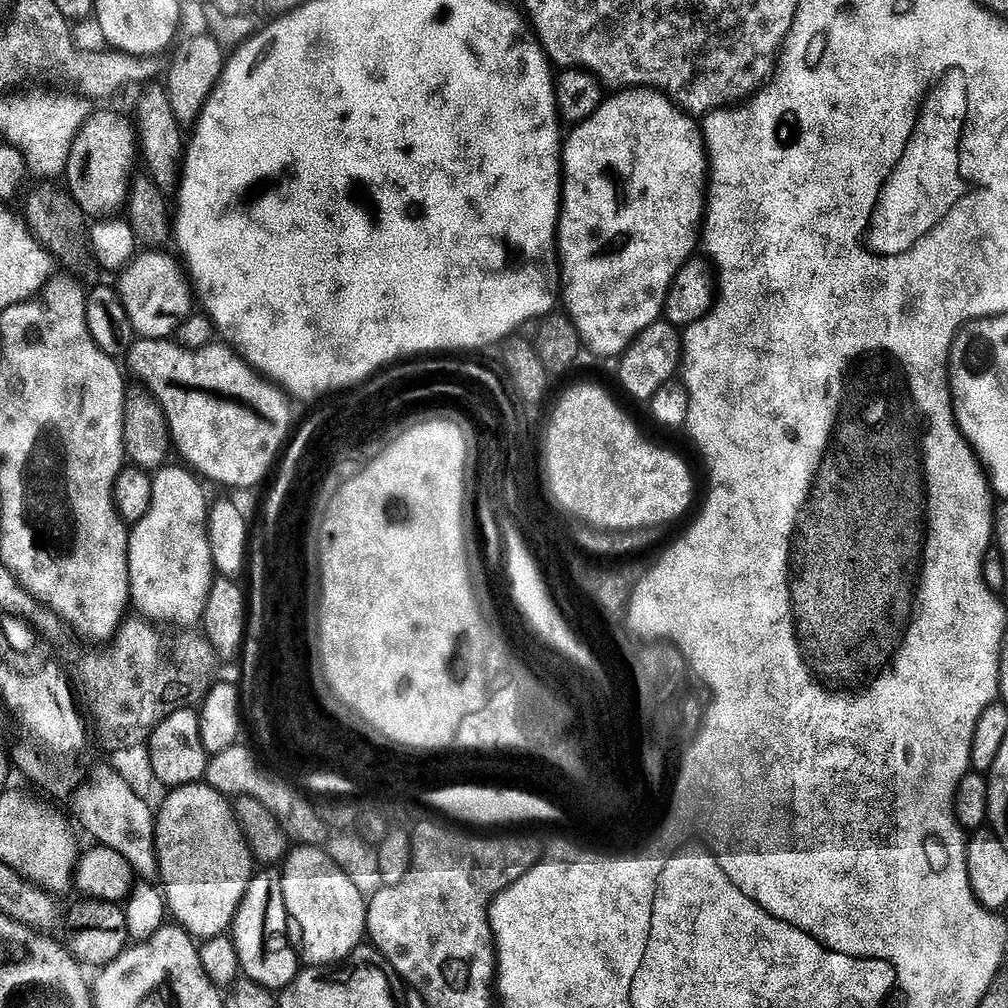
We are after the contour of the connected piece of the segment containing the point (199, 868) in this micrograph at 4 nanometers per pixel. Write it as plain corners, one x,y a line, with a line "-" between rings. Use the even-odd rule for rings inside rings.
207,783
187,784
171,789
155,815
154,841
158,876
162,883
167,909
173,919
192,938
204,942
224,934
220,924
216,924
216,912
220,912
220,900
224,900
224,896
236,896
236,903
240,905
254,875
248,848
244,844
229,804
231,803
227,797
216,793
-
188,868
196,868
196,876
200,876
200,880
204,880
204,876
216,876
216,872
220,872
220,880
224,880
224,884
232,884
232,892
212,892
212,888
196,892
196,900
204,904
204,912
200,912
200,924
208,924
208,920
212,920
212,924
216,924
216,933
196,932
196,928
192,928
192,924
188,924
188,920
180,916
184,900
176,896
176,884
172,884
172,876
188,876

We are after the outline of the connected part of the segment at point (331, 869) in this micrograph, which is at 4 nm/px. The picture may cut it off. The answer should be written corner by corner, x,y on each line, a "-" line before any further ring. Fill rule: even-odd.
296,846
296,847
300,847
300,848
295,849
295,847
293,847
291,851
287,853
286,859
283,861
282,864
282,875
280,878
280,886
281,886
281,892
284,895
284,908
288,912
289,921
291,921
291,923
294,925
295,931
296,928
298,931
300,931
300,940
302,943
304,943
304,952
302,948
303,959
305,956
305,958
309,960
309,962
307,963
312,966
321,966
320,964
334,964
333,966
339,965
341,962
344,962
344,961
339,962
339,960
346,959
347,956
350,955
351,952
354,951
355,948
359,946
360,939
362,941
365,939
366,923
368,920
368,905
366,903
366,896
363,896
363,894
360,893
360,890
356,886
355,882
352,881
351,878
347,876
349,875
349,873
337,867
337,864
335,863
335,861
331,859
327,851
320,849
319,852
318,849
314,848
316,846

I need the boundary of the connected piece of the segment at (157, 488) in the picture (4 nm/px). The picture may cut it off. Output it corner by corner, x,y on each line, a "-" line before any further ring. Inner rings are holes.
170,467
160,468
151,477
152,496
149,499
149,509
137,524
131,525
128,534
128,595
131,607
136,607
137,613
146,614
149,621
165,620
168,624
174,624
172,626
184,626
189,623
187,620
196,622
201,619
208,592
214,583
211,546
208,544
210,504
206,499
205,485
196,481
197,477
187,467
-
192,492
196,492
196,504
200,504
200,524
188,524
188,520
184,520
184,516
188,516
188,504
180,504
180,496
188,500
-
180,508
184,508
184,516
180,516
180,520
172,524
172,512
180,512

